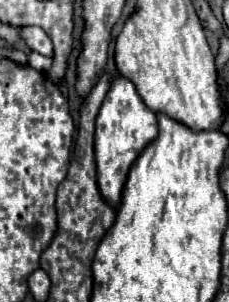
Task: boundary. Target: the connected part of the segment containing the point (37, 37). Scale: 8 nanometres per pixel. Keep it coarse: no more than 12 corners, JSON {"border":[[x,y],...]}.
{"border":[[23,27],[21,37],[45,57],[53,43],[41,27]]}

